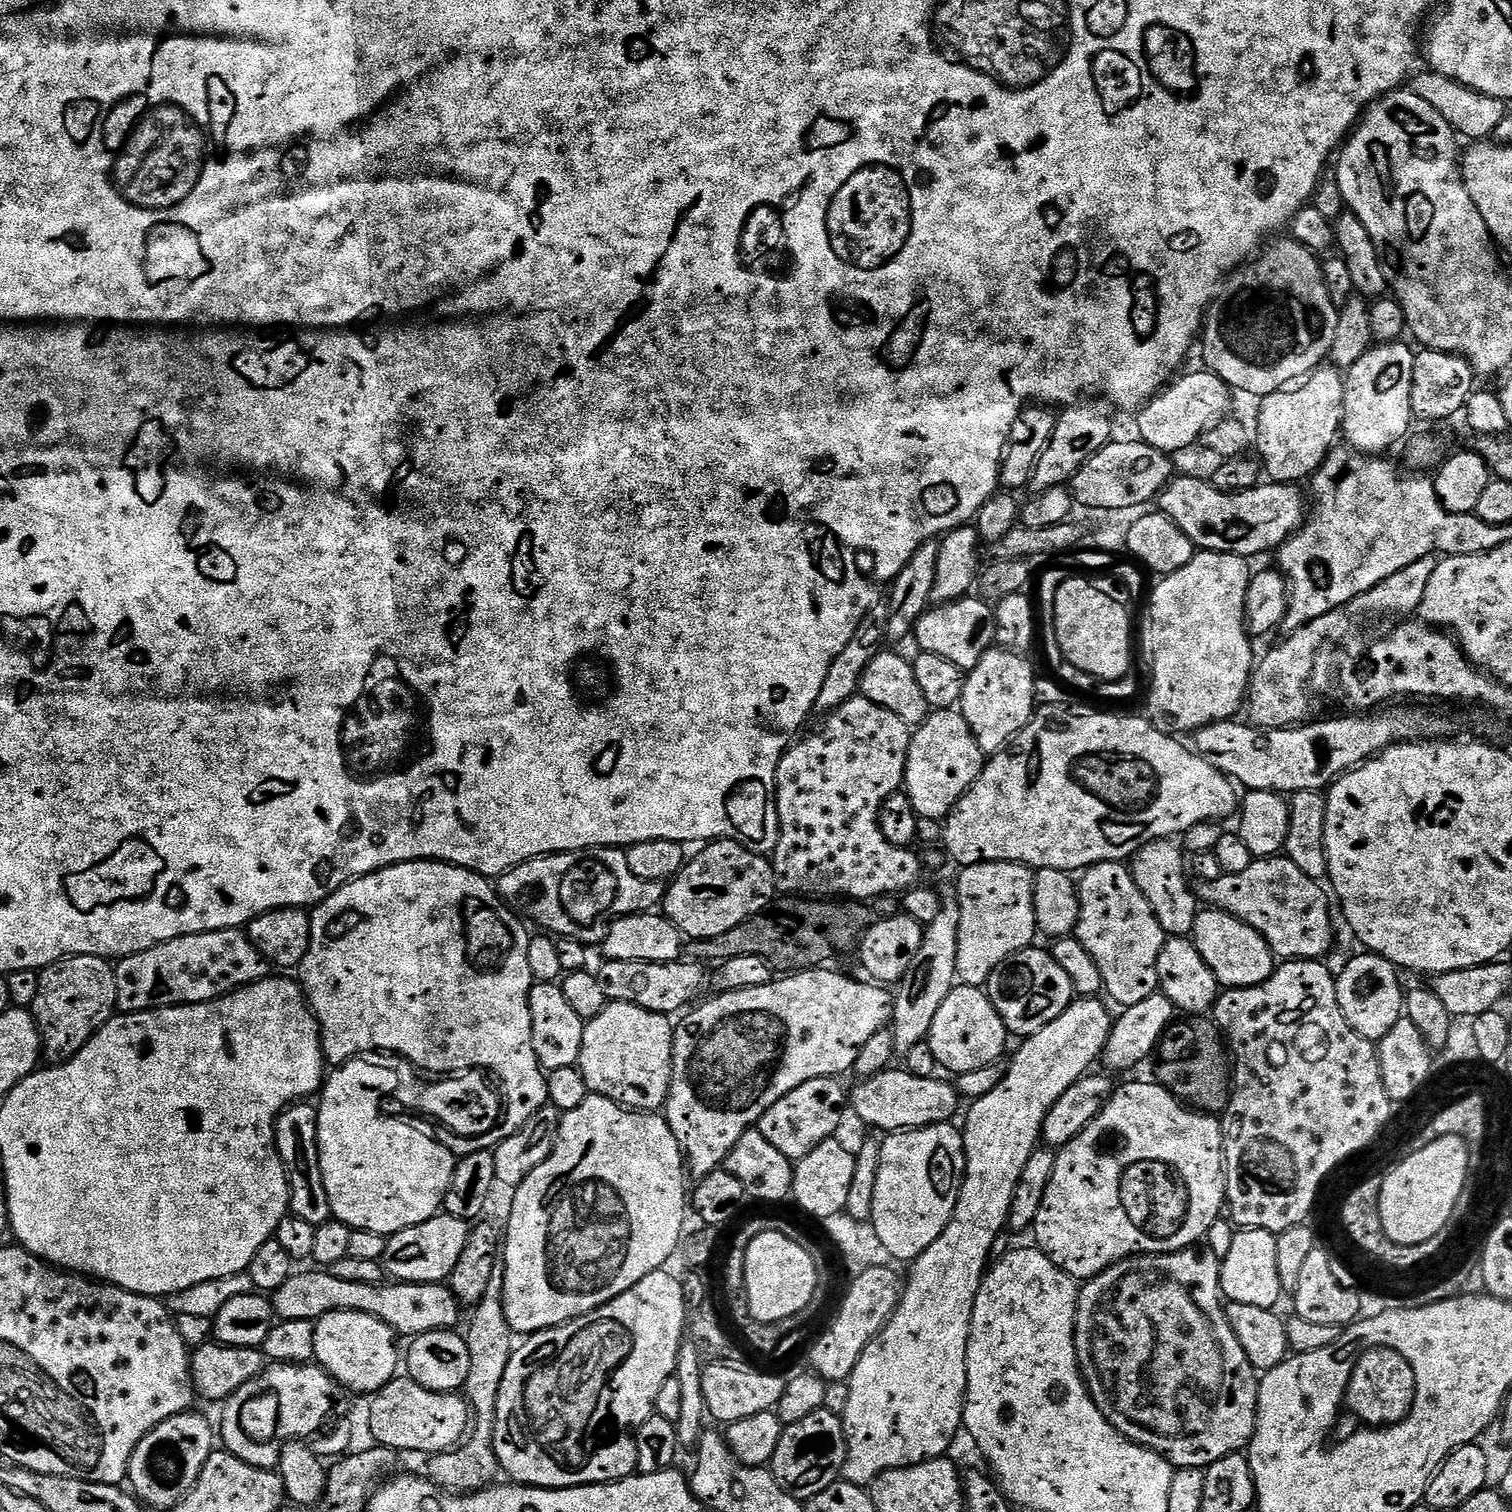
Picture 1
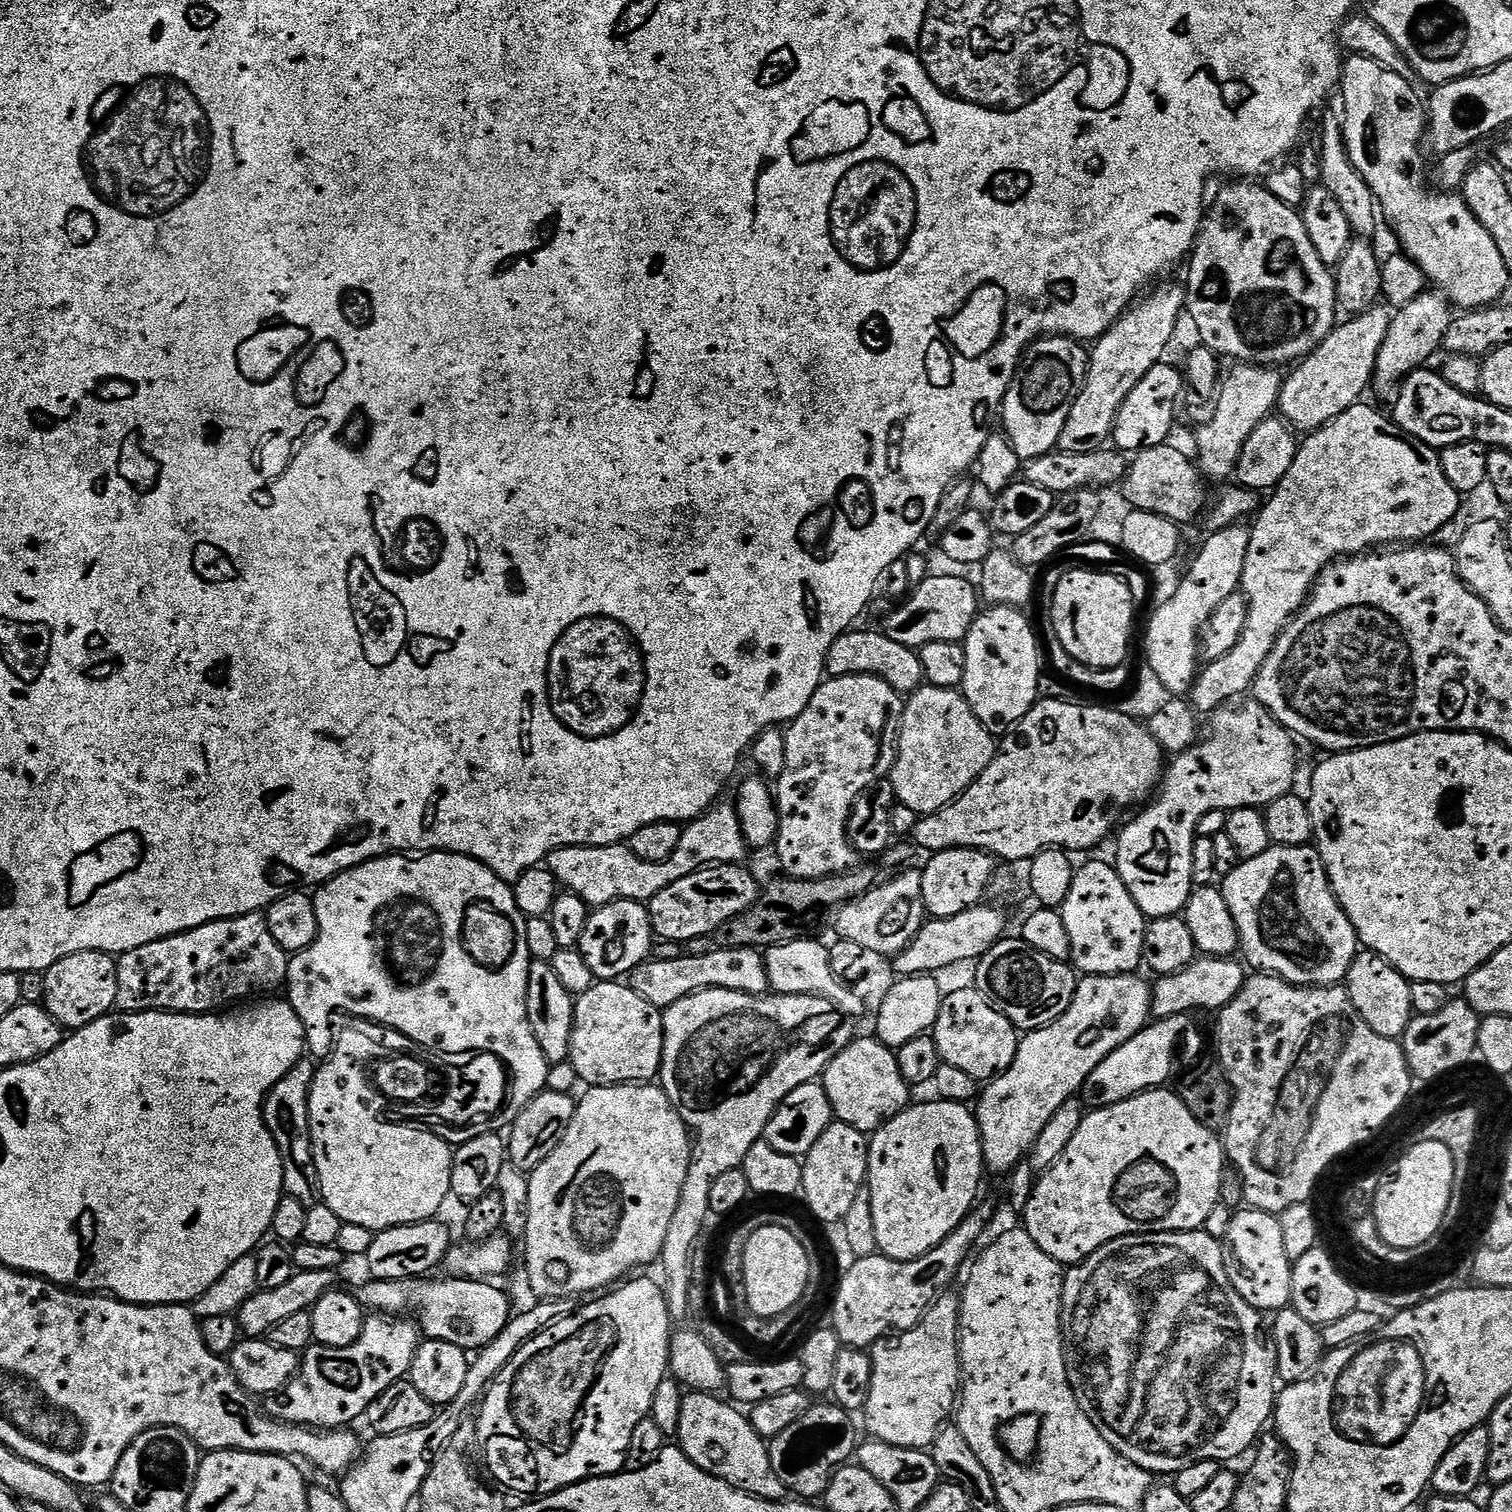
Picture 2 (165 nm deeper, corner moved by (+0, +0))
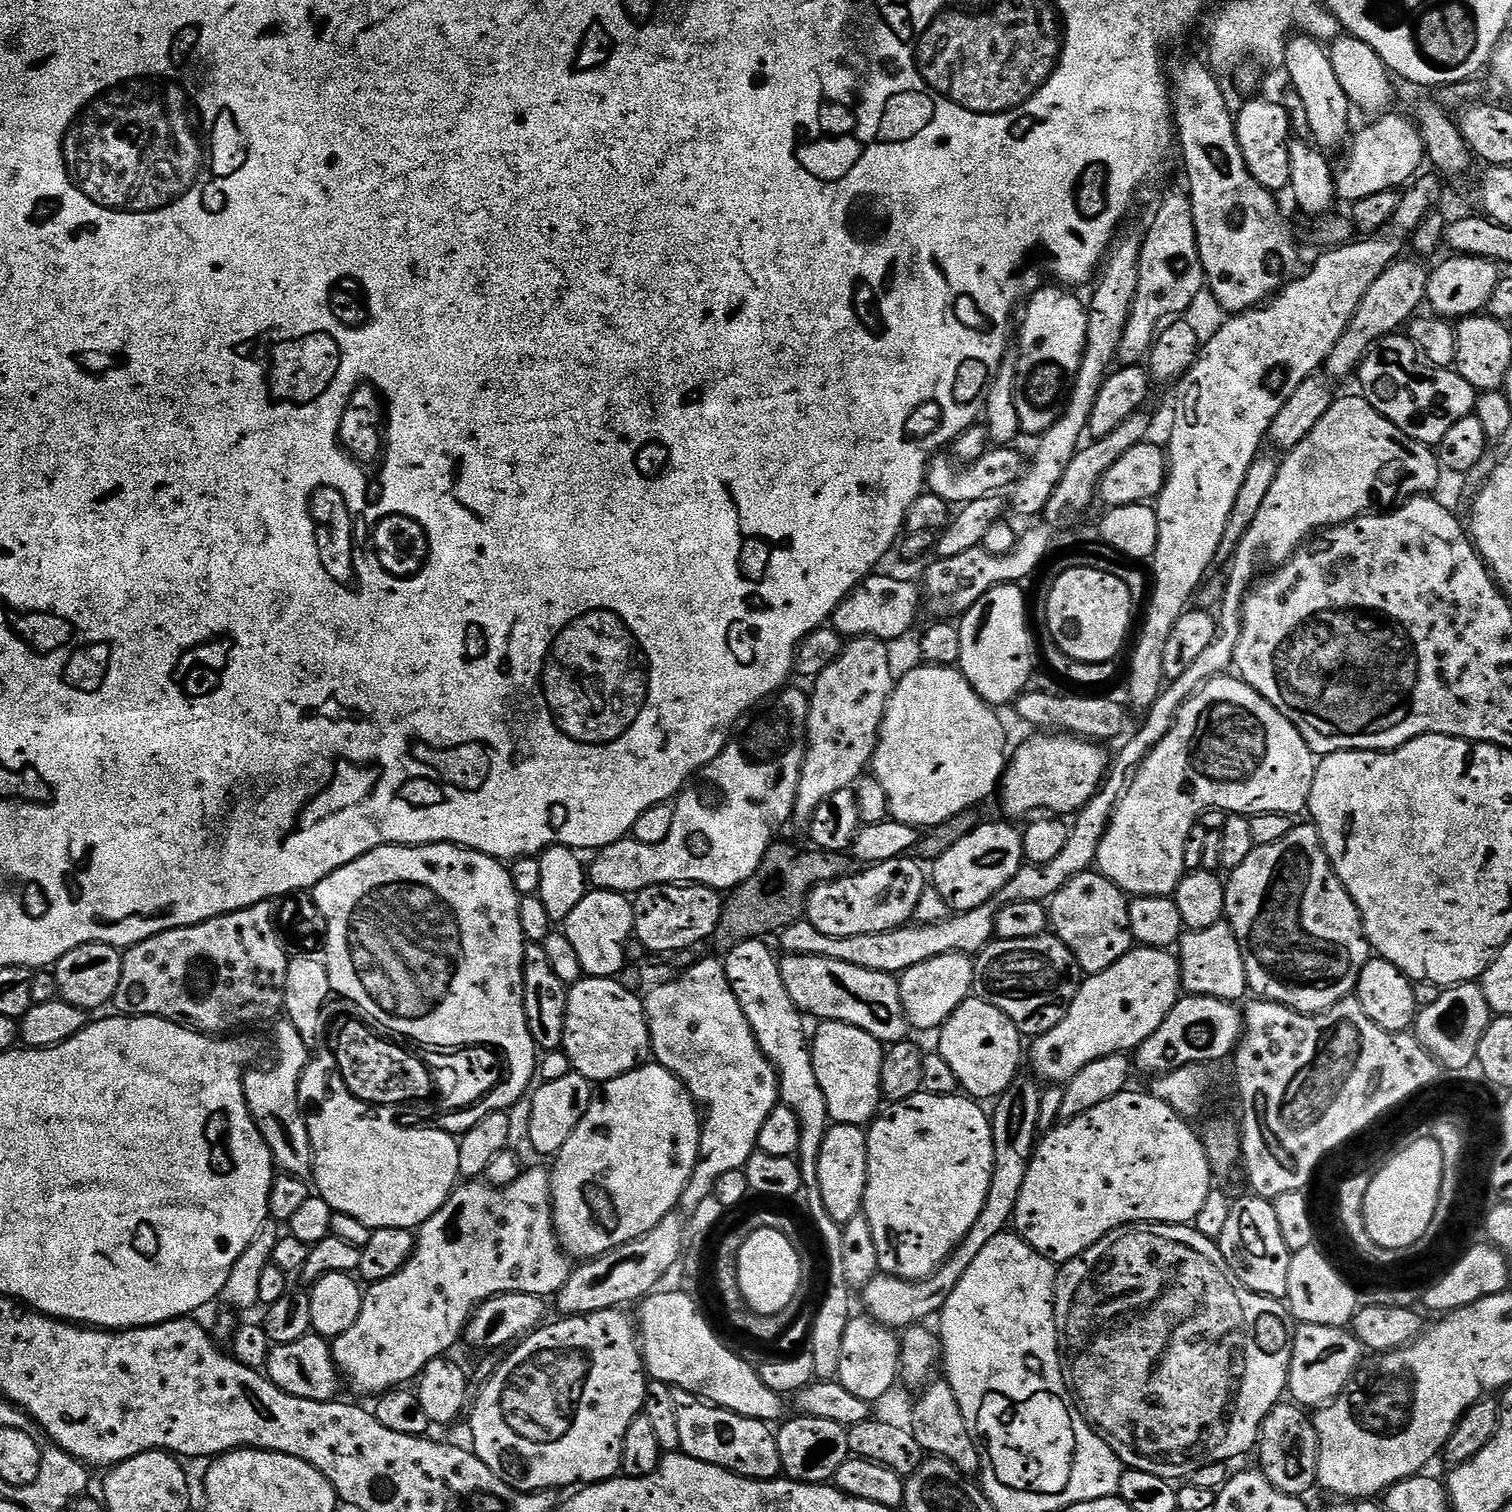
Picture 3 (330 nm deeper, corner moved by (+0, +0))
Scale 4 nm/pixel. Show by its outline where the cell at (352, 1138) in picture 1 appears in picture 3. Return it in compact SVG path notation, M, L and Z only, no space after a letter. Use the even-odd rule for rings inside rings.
M331 1051L324 1052L321 1056L313 1055L308 1061L306 1070L300 1075L300 1089L298 1090L298 1098L300 1099L300 1109L304 1111L304 1121L308 1127L310 1134L310 1146L312 1147L312 1176L314 1177L314 1188L320 1197L325 1200L333 1212L341 1212L342 1214L350 1214L350 1218L358 1218L358 1222L362 1222L366 1227L373 1230L378 1228L406 1228L409 1230L419 1229L421 1224L425 1224L429 1218L436 1213L444 1203L448 1201L448 1197L452 1195L457 1187L458 1181L461 1179L458 1170L458 1140L451 1132L443 1132L435 1126L427 1126L428 1128L403 1128L400 1124L395 1124L388 1116L379 1116L377 1109L366 1101L359 1100L344 1085L342 1074L339 1072L338 1062L332 1064L335 1055Z

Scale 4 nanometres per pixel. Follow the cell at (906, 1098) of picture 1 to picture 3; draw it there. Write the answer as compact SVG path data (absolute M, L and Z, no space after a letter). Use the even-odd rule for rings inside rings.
M833 1020L815 1026L816 1036L814 1032L810 1040L812 1065L818 1086L822 1086L822 1094L826 1094L829 1121L832 1124L871 1125L882 1108L880 1083L885 1045L866 1034L866 1030L858 1030L858 1026Z

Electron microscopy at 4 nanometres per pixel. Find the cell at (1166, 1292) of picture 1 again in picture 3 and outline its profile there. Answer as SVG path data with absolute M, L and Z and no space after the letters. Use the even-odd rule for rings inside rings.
M1125 1224L1122 1228L1115 1228L1113 1232L1103 1236L1094 1246L1090 1246L1090 1250L1078 1254L1078 1258L1067 1260L1059 1269L1056 1277L1056 1340L1060 1343L1060 1369L1064 1375L1065 1389L1071 1395L1073 1392L1080 1399L1080 1404L1084 1407L1084 1412L1082 1412L1083 1419L1087 1420L1088 1425L1100 1435L1102 1442L1106 1442L1106 1446L1110 1446L1110 1450L1114 1450L1114 1454L1119 1458L1125 1469L1137 1468L1146 1474L1158 1474L1164 1479L1173 1482L1179 1481L1179 1476L1184 1476L1184 1478L1191 1477L1192 1473L1197 1472L1202 1466L1233 1462L1232 1460L1238 1459L1239 1456L1246 1455L1251 1448L1253 1451L1257 1447L1260 1439L1260 1427L1266 1418L1266 1414L1270 1414L1273 1406L1281 1403L1283 1396L1280 1395L1285 1395L1288 1386L1293 1329L1290 1324L1288 1328L1287 1319L1289 1320L1289 1317L1286 1315L1285 1305L1281 1301L1272 1300L1269 1296L1263 1296L1254 1290L1250 1290L1234 1274L1234 1270L1230 1270L1230 1266L1226 1262L1226 1258L1222 1254L1217 1241L1206 1238L1201 1232L1197 1232L1195 1227L1182 1224Z

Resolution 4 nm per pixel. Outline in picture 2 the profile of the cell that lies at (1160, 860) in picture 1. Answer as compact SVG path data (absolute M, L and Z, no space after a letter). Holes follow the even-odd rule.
M1249 702L1245 708L1232 707L1236 706L1222 706L1207 717L1208 724L1206 720L1206 727L1196 743L1179 753L1173 764L1171 761L1167 765L1154 799L1140 810L1145 812L1137 811L1131 817L1133 820L1119 829L1120 841L1116 844L1114 867L1145 917L1157 920L1178 916L1187 906L1194 891L1192 851L1197 837L1196 827L1202 817L1211 812L1228 812L1235 807L1263 809L1274 802L1274 798L1282 798L1293 791L1297 741L1292 733L1283 728L1261 704Z

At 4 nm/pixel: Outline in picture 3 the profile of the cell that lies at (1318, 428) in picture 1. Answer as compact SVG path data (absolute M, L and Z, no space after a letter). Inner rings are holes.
M1401 258L1376 279L1374 286L1366 290L1354 318L1346 326L1342 338L1334 346L1326 361L1326 372L1332 376L1348 376L1357 371L1365 354L1384 336L1399 333L1421 311L1428 293L1429 269L1415 259Z

